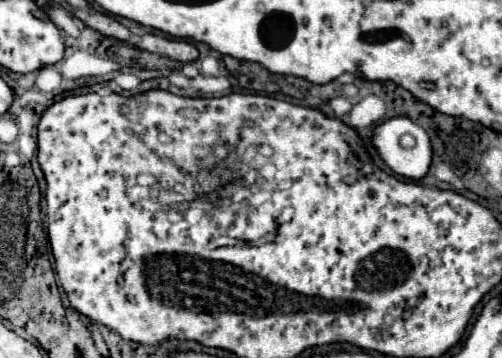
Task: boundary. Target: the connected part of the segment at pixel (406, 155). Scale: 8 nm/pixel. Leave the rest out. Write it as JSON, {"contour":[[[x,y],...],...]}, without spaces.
{"contour":[[[402,115],[402,117],[390,117],[390,119],[382,121],[382,123],[378,123],[372,129],[370,139],[372,139],[372,145],[376,147],[378,155],[382,157],[382,161],[396,175],[402,175],[402,177],[412,179],[412,181],[420,181],[430,171],[430,165],[432,165],[430,138],[423,128],[416,125],[414,121],[410,121],[406,115]]]}

